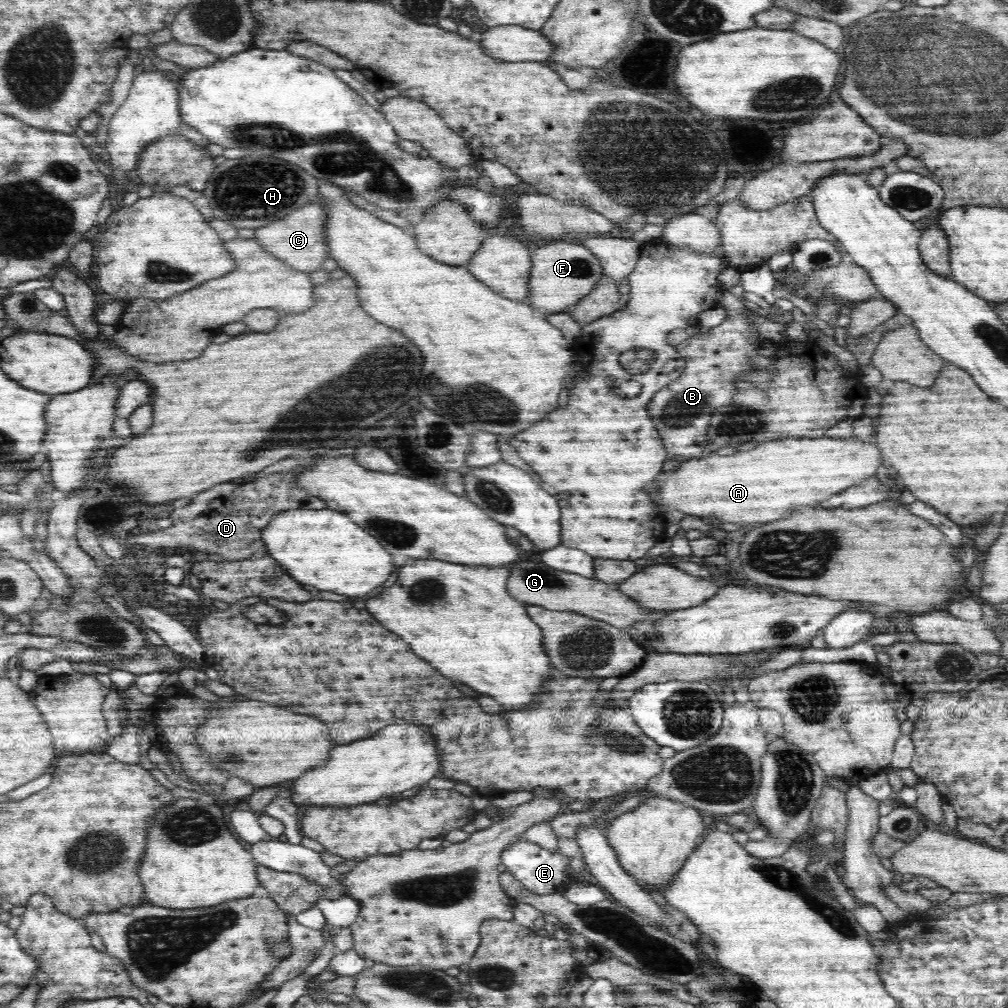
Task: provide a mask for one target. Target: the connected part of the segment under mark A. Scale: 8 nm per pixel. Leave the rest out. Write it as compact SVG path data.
M852 437L850 440L840 438L786 438L766 442L742 454L732 456L708 456L702 460L688 460L676 472L662 472L658 476L658 510L680 510L700 518L720 518L734 524L752 524L752 522L774 522L790 516L796 506L814 506L826 498L860 484L878 474L882 466L880 450L870 442L860 442Z

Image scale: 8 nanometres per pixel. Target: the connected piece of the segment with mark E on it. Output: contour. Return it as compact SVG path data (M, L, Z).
M518 842L506 847L501 854L501 863L506 867L515 879L540 896L562 892L571 881L572 874L568 871L568 865L572 858L565 856L561 851L550 851L532 842Z

